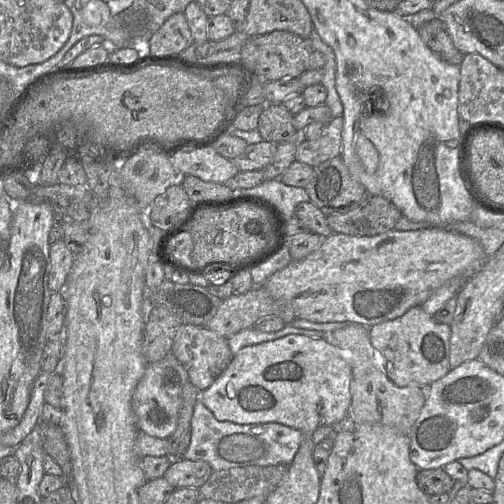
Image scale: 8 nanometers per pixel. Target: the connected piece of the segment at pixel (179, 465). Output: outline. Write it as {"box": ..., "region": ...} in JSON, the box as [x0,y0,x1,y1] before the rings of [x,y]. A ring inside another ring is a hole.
{"box":[164,459,213,489],"region":[[[183,459],[172,463],[164,474],[164,478],[175,489],[189,487],[199,489],[210,477],[213,470],[204,461]]]}

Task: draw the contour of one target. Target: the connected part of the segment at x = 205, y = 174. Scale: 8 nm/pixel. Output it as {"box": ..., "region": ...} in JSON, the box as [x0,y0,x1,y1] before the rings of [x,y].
{"box":[170,147,239,184],"region":[[[213,147],[182,150],[170,160],[182,174],[193,175],[206,182],[225,184],[239,172],[232,160],[222,157]]]}

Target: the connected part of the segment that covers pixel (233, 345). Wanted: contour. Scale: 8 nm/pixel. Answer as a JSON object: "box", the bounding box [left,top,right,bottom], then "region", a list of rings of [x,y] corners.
{"box":[228,324,331,355],"region":[[[285,324],[285,327],[282,330],[270,333],[261,332],[255,327],[243,329],[228,338],[228,345],[233,355],[235,355],[245,346],[275,340],[288,334],[303,335],[312,338],[324,338],[331,343],[331,332],[298,329],[290,324]]]}

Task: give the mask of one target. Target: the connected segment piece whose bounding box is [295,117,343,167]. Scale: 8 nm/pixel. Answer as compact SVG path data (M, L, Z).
M334 117L324 125L316 140L301 140L297 146L295 159L312 167L338 157L342 151L343 117Z

